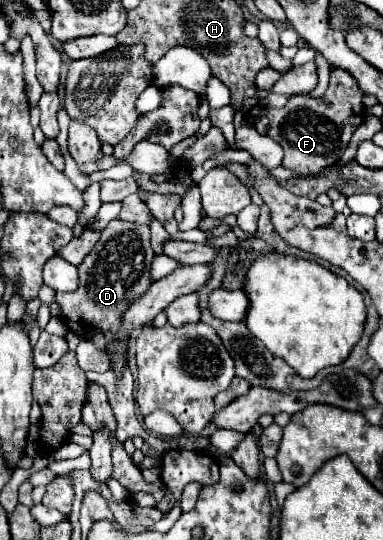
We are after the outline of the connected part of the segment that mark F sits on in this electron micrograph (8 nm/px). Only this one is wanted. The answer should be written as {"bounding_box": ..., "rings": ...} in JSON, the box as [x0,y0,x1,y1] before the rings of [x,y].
{"bounding_box":[250,68,364,174],"rings":[[[332,68],[328,92],[322,98],[312,98],[308,94],[290,96],[286,106],[274,110],[254,108],[250,112],[250,122],[258,134],[266,134],[280,142],[284,148],[282,166],[298,174],[316,174],[324,166],[338,162],[348,148],[354,130],[364,122],[362,90],[346,70]]]}

